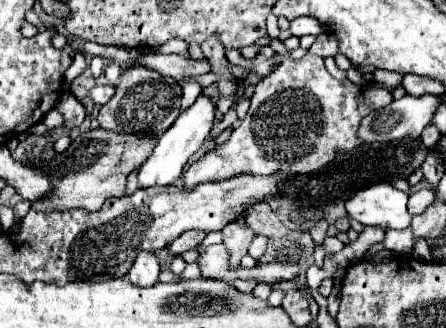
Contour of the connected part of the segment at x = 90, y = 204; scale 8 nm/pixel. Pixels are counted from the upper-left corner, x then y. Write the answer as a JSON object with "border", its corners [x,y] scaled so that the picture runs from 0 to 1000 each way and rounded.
{"border":[[[206,393],[184,405],[157,436],[148,460],[76,503],[76,515],[90,515],[112,546],[117,582],[94,607],[72,613],[72,637],[99,649],[152,637],[220,643],[233,607],[278,595],[287,527],[332,485],[345,442],[350,424],[300,424],[300,412],[291,412],[291,424],[274,424],[274,412],[238,393]]]}

